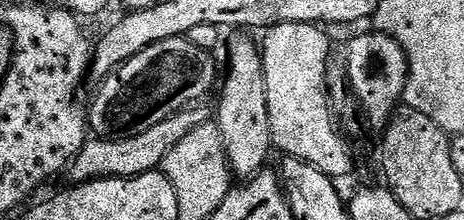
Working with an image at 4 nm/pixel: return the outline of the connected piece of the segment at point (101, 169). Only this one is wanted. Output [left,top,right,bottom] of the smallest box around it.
[70,107,202,183]

